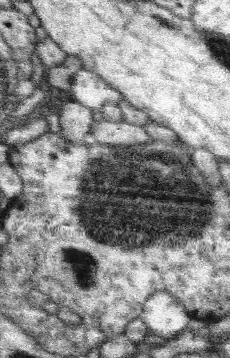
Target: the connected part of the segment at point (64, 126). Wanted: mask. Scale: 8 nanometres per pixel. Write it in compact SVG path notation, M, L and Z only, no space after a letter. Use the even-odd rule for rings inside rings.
M67 101L59 112L61 137L70 143L82 142L96 123L94 110L76 101Z

